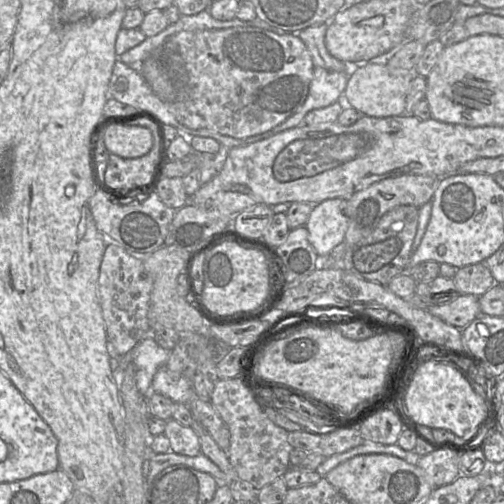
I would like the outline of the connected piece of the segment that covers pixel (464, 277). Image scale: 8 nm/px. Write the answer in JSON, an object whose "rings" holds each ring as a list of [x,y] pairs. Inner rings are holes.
{"rings":[[[477,263],[458,268],[453,281],[458,294],[483,295],[494,284],[494,278],[484,263]]]}

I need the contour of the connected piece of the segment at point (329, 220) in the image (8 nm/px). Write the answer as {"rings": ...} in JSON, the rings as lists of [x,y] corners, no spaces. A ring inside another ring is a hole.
{"rings":[[[334,198],[314,204],[305,227],[318,256],[328,256],[345,239],[348,228],[347,199]]]}

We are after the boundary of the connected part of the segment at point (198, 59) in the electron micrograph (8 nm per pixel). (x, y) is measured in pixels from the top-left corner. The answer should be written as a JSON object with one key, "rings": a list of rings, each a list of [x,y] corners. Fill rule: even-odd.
{"rings":[[[236,26],[227,29],[181,31],[167,38],[164,43],[152,54],[159,58],[176,83],[176,98],[165,101],[175,118],[182,125],[194,129],[208,129],[233,138],[247,138],[265,133],[286,121],[294,115],[304,104],[313,79],[315,66],[312,57],[297,33],[276,34],[254,26]]]}

